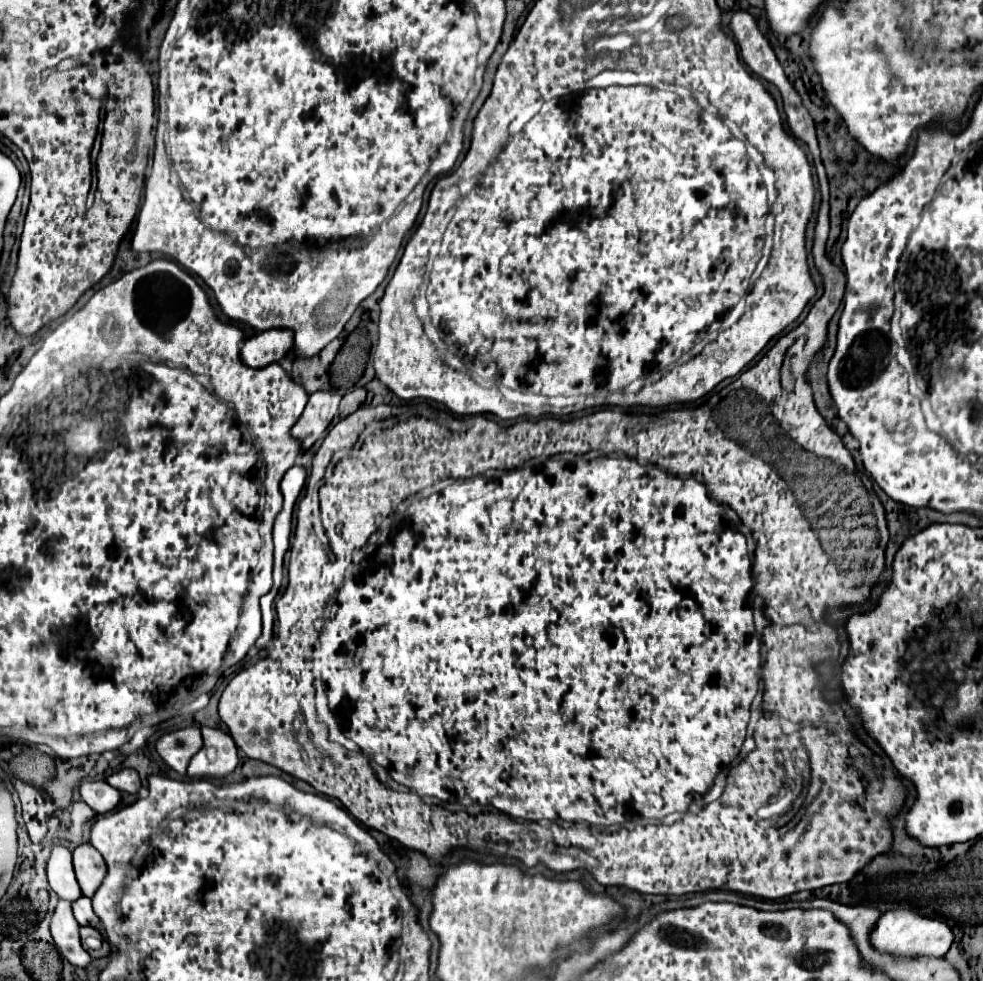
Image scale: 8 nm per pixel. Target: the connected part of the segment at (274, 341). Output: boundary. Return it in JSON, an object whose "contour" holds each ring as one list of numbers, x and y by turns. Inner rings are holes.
{"contour":[[269,329,249,337,241,349,243,363,249,367,265,367,281,361,283,355,293,347,291,329]]}

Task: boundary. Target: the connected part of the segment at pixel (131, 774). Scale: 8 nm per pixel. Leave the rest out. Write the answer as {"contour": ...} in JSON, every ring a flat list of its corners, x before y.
{"contour":[[121,769,115,771,109,779,109,785,113,785,119,791,127,791,127,793,137,793,141,789,141,781,139,781,139,773,135,769]]}

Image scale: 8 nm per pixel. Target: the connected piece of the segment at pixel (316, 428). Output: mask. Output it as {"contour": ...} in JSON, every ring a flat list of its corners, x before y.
{"contour":[[319,389,309,395,305,411,291,429,291,435,301,439,303,449,309,449,315,441,323,437,331,419,337,415,339,401,341,395,335,389]]}

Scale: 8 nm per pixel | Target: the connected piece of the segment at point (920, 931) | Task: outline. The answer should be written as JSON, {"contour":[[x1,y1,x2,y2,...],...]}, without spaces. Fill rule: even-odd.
{"contour":[[889,911,873,925,869,931,869,941,875,951,891,957,943,957,953,943,953,933,949,925,939,919,929,919,913,911]]}

